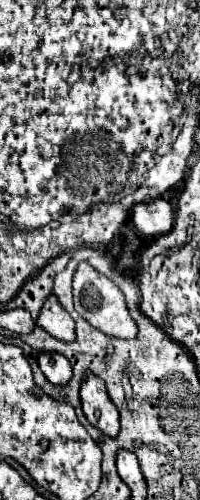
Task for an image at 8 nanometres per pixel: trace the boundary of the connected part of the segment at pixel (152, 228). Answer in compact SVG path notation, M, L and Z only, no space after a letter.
M154 198L150 202L134 206L132 218L134 218L136 228L144 236L150 236L150 238L162 236L162 234L170 232L172 226L174 226L172 204L164 198Z

